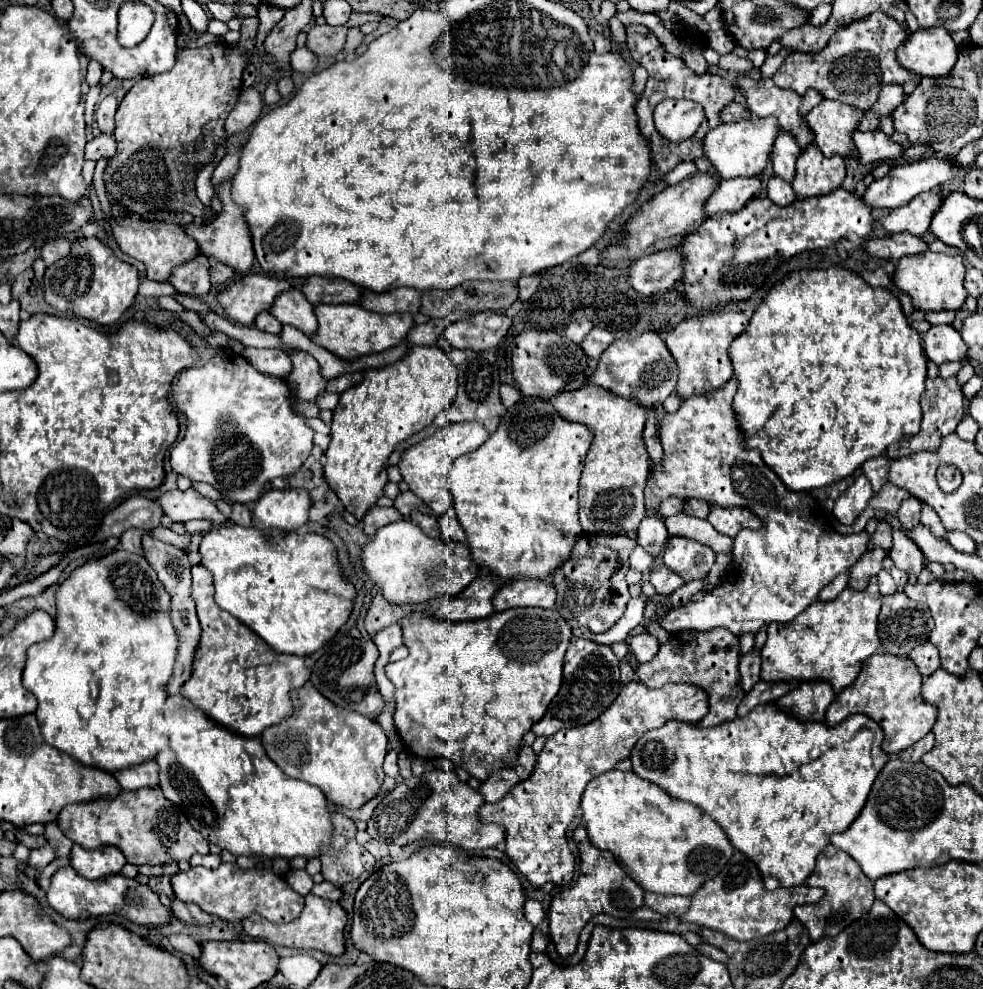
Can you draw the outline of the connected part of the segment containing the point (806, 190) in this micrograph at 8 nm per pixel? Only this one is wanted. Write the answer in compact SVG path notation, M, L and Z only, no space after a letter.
M809 144L797 158L797 176L793 180L793 190L799 198L823 196L839 188L845 178L843 156L821 156L817 144Z

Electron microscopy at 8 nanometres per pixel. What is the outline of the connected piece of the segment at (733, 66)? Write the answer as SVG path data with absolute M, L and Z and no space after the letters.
M727 54L727 56L721 56L719 68L733 72L733 74L747 74L753 68L753 62L749 62L749 58L739 58L735 54Z

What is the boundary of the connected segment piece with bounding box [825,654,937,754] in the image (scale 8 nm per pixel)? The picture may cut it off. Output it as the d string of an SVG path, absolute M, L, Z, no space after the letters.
M873 654L865 660L857 680L833 698L825 712L825 724L835 726L857 712L873 718L883 728L883 750L887 754L897 754L919 742L927 732L931 732L937 720L937 708L921 698L921 674L913 660L889 654Z

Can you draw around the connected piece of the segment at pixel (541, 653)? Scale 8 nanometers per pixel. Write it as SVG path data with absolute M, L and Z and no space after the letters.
M509 608L505 612L495 612L489 618L471 620L471 622L437 620L435 616L413 612L413 614L409 614L409 616L405 616L401 620L401 628L403 628L403 644L407 646L409 656L403 658L403 660L399 660L399 662L389 662L385 666L385 674L387 674L387 678L395 686L395 702L397 702L395 728L399 732L399 738L401 738L403 746L413 756L421 756L421 758L439 758L439 756L445 756L453 764L465 768L479 782L487 780L493 770L501 770L501 768L507 768L511 764L515 764L515 760L517 760L517 748L521 748L523 734L529 732L531 726L537 720L541 720L541 716L545 714L549 702L553 700L553 696L559 692L559 686L561 686L561 664L563 664L563 656L565 656L569 640L571 640L571 628L559 616L559 612L553 610L553 608L551 610L543 610L543 608Z

